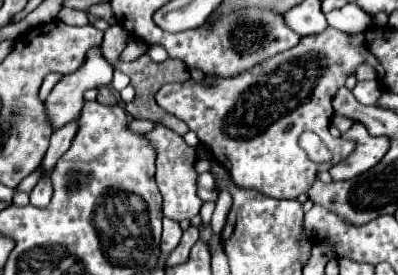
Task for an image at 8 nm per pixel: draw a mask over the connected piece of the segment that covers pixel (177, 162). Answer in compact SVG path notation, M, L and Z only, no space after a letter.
M156 124L152 132L144 134L144 138L148 138L156 150L156 182L164 196L164 216L176 222L194 218L204 204L196 194L196 180L198 180L198 174L194 170L194 160L198 160L196 148L188 146L182 136L178 136L176 132L172 132L162 124Z

